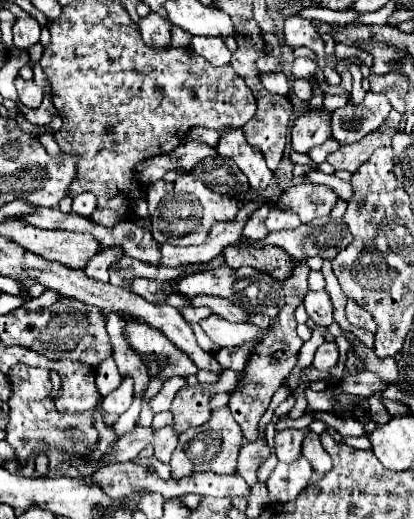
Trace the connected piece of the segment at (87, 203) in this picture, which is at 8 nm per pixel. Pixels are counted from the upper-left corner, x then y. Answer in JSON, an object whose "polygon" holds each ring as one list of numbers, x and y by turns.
{"polygon":[[81,193,73,199,73,213,77,213,77,215,89,217,95,211,95,207,97,207,97,199,91,193]]}

